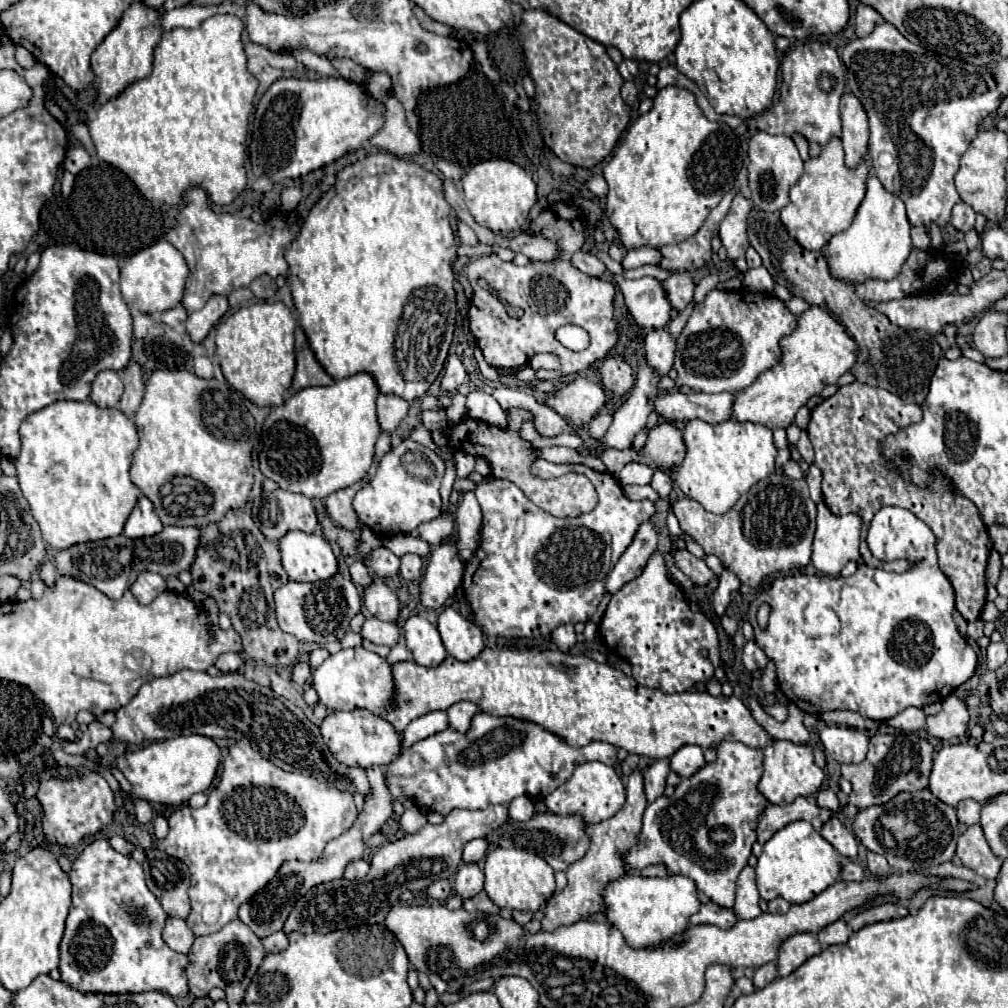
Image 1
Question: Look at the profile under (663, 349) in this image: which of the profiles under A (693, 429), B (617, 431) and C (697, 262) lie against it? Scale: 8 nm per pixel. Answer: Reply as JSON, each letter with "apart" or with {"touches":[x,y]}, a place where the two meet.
{"A":"apart","B":{"touches":[651,368]},"C":"apart"}

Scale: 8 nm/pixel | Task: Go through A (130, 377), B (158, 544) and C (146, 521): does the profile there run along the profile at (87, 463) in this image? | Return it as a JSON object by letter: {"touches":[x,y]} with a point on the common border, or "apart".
{"A":{"touches":[124,412]},"B":{"touches":[87,541]},"C":{"touches":[130,513]}}

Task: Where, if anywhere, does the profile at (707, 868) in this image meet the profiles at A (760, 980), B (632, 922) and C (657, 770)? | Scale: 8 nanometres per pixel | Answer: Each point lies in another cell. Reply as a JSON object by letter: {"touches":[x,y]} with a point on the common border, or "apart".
{"A":"apart","B":{"touches":[686,877]},"C":{"touches":[655,799]}}

